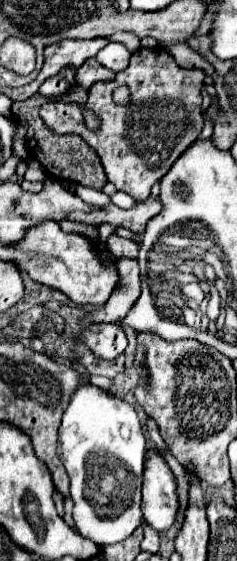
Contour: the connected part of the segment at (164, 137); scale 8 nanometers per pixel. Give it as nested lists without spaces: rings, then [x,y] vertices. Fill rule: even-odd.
[[[139,48],[131,54],[129,66],[115,76],[115,80],[109,82],[97,82],[89,88],[87,108],[93,110],[101,118],[101,130],[89,132],[81,118],[81,108],[77,104],[63,104],[63,102],[45,102],[39,108],[39,116],[45,122],[49,130],[55,134],[79,134],[101,158],[101,164],[105,168],[107,180],[115,184],[117,190],[127,192],[137,202],[143,202],[151,194],[151,186],[159,182],[167,172],[169,166],[175,164],[175,160],[197,140],[201,128],[203,128],[203,114],[201,114],[201,88],[203,88],[205,74],[201,70],[185,70],[179,68],[173,60],[173,56],[161,48]],[[119,86],[129,88],[129,104],[119,106],[113,102],[113,90]]]

